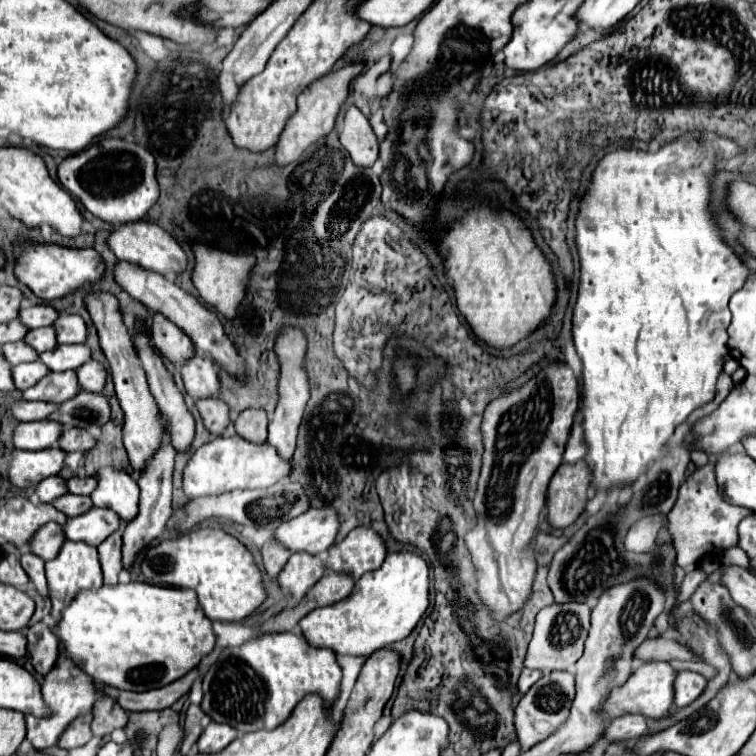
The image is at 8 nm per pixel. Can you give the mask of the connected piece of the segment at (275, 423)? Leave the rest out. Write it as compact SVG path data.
M284 329L280 333L280 337L276 339L276 355L278 355L280 365L282 365L282 369L280 369L282 375L280 375L280 383L278 383L280 401L278 401L274 419L268 425L268 441L266 443L270 447L274 447L284 461L292 461L300 417L302 417L304 405L310 397L308 377L306 377L306 371L304 371L304 349L306 349L306 339L304 339L304 333L300 329Z

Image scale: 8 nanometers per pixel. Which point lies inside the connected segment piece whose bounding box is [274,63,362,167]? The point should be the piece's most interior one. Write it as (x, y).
(318, 105)

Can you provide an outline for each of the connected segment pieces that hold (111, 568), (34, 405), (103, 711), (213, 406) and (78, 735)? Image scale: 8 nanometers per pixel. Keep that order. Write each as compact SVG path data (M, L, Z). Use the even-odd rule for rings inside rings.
M122 529L114 531L104 543L98 545L100 565L104 571L106 583L116 583L118 573L122 571Z
M14 401L10 405L12 417L16 421L44 421L48 413L56 409L54 403L44 403L44 401Z
M98 701L94 707L92 733L96 737L108 737L118 727L126 727L126 711L120 709L120 705L114 701Z
M212 397L210 401L198 401L196 407L200 411L204 427L212 435L222 435L224 429L230 425L230 407L218 397Z
M86 713L84 717L78 717L76 721L72 721L72 725L68 725L68 729L64 731L64 737L60 737L58 745L64 749L74 749L88 743L88 739L92 737L90 721L92 721L92 713Z

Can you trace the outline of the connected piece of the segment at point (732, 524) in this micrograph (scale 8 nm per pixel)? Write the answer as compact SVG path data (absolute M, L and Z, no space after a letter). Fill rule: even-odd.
M710 455L708 463L704 467L698 467L692 475L686 477L686 481L680 487L680 495L676 505L672 507L672 511L668 513L668 521L670 521L670 533L672 533L672 541L676 541L676 563L680 567L684 567L686 571L698 567L700 559L708 553L722 553L728 547L736 547L738 545L738 533L736 527L740 523L740 519L744 519L750 511L738 505L728 503L716 483L716 455Z

